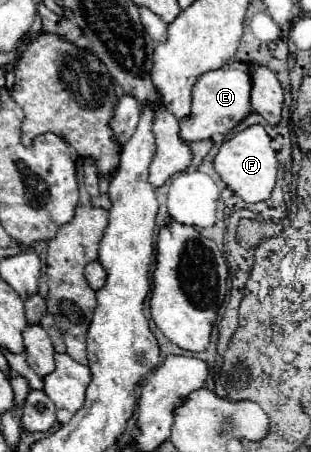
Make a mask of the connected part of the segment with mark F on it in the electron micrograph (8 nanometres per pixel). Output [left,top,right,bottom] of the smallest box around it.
[213,125,277,203]

